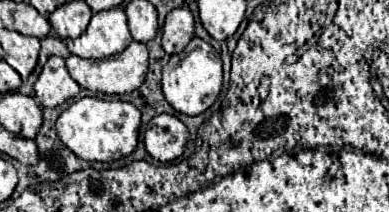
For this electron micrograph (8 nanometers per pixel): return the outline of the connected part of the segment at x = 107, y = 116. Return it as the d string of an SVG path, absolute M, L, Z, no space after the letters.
M83 97L59 115L55 129L59 139L77 157L85 161L107 163L133 153L139 141L139 125L141 125L141 113L135 105L123 101L103 101L97 97Z

